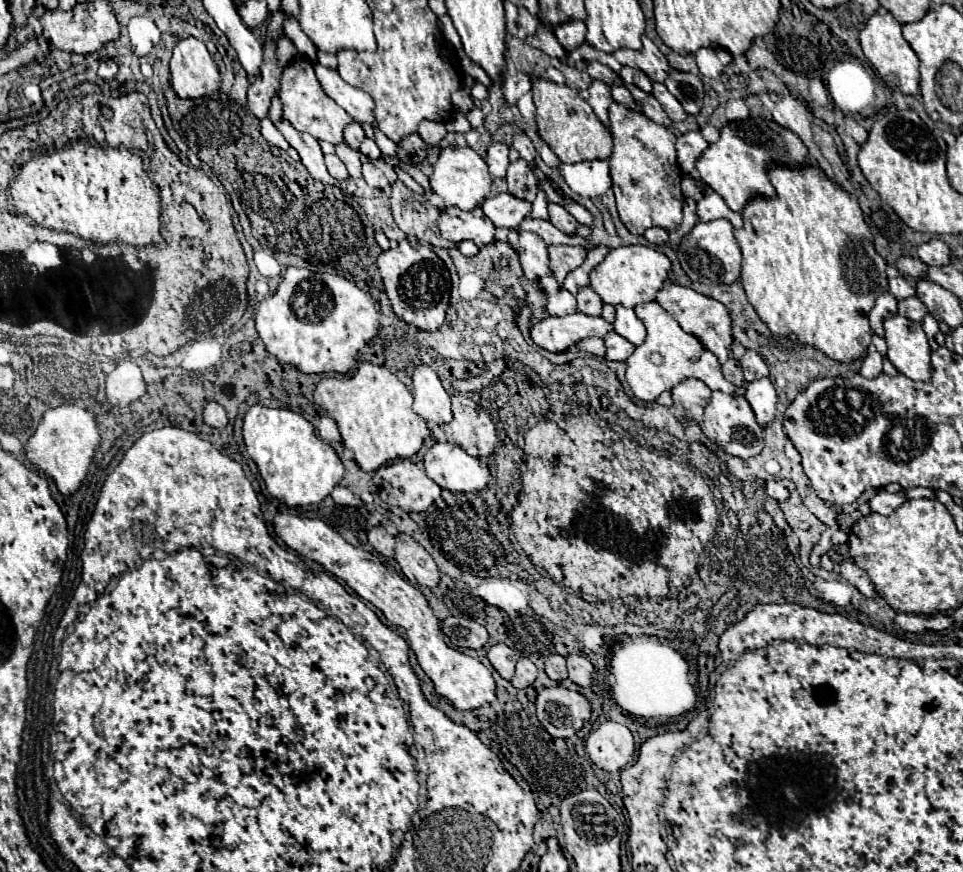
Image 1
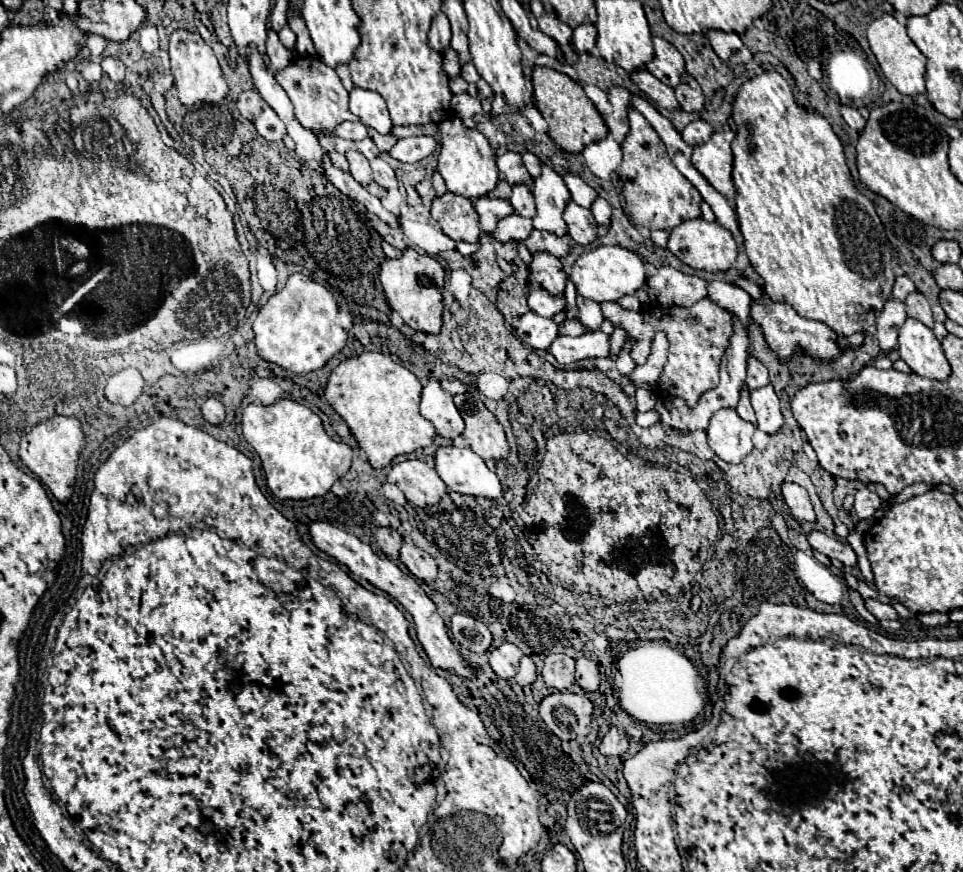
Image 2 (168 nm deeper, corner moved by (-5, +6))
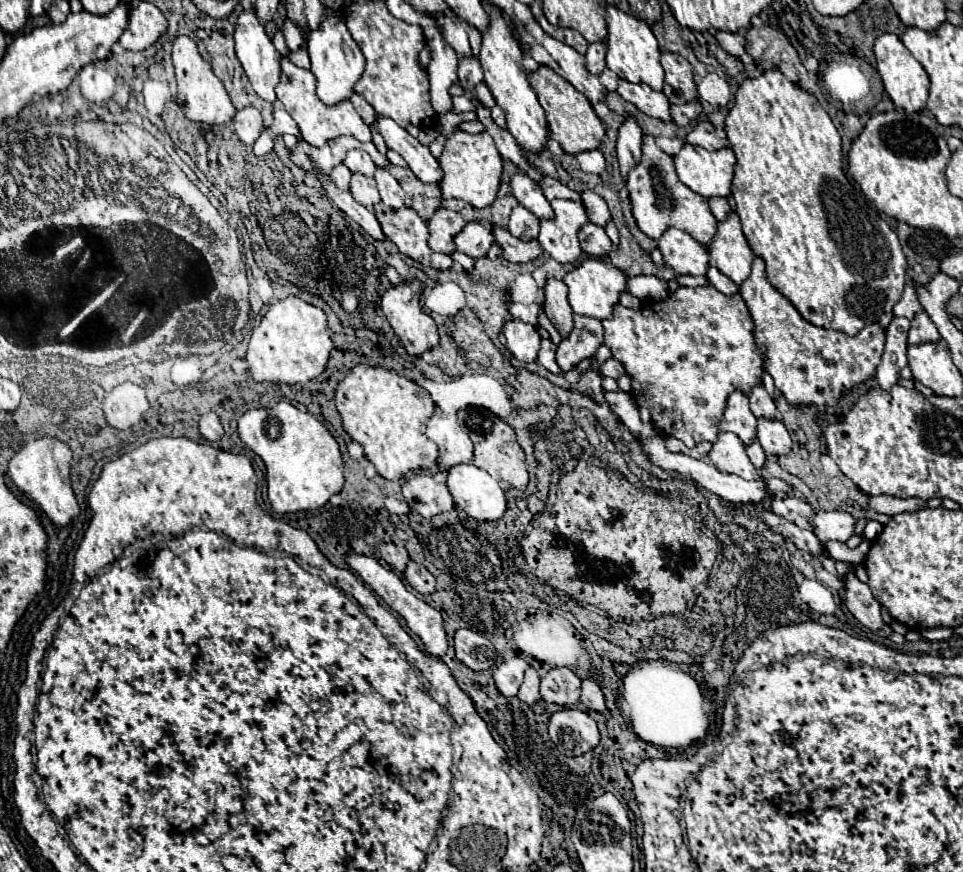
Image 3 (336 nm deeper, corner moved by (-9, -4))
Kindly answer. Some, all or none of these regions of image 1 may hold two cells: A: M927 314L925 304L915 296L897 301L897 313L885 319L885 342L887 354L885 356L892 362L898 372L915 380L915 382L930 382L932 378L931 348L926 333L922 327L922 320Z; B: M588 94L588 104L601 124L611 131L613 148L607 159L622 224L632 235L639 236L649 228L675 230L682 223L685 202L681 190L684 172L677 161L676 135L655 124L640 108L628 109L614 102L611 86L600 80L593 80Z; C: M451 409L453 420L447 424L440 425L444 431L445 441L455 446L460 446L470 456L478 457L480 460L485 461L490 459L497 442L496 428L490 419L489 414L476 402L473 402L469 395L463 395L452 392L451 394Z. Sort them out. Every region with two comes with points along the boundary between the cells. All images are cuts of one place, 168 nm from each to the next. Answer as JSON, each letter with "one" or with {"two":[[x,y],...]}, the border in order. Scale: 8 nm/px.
{"A":{"two":[[897,313],[909,318],[920,323]]},"B":{"two":[[614,102],[608,109],[609,127]]},"C":"one"}

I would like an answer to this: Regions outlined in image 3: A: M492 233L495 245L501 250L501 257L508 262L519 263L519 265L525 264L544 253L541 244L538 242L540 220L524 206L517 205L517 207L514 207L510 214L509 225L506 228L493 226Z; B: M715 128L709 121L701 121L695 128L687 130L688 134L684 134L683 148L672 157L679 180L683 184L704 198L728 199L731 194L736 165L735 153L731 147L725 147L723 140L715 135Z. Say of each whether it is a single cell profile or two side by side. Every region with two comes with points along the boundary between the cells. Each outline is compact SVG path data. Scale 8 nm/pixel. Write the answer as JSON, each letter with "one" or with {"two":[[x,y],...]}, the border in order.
{"A":{"two":[[505,229],[514,237],[525,241],[537,239]]},"B":{"two":[[685,141],[709,150],[724,147]]}}

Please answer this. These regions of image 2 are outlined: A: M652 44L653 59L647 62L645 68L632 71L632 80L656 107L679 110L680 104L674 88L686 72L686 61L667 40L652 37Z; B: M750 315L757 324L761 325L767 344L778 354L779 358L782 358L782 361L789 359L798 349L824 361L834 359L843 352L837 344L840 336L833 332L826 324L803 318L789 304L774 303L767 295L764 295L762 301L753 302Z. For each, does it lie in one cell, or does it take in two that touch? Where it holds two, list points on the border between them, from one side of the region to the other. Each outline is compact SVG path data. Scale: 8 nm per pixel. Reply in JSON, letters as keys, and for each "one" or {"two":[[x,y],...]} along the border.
{"A":{"two":[[645,68],[659,79],[673,89]]},"B":"one"}

